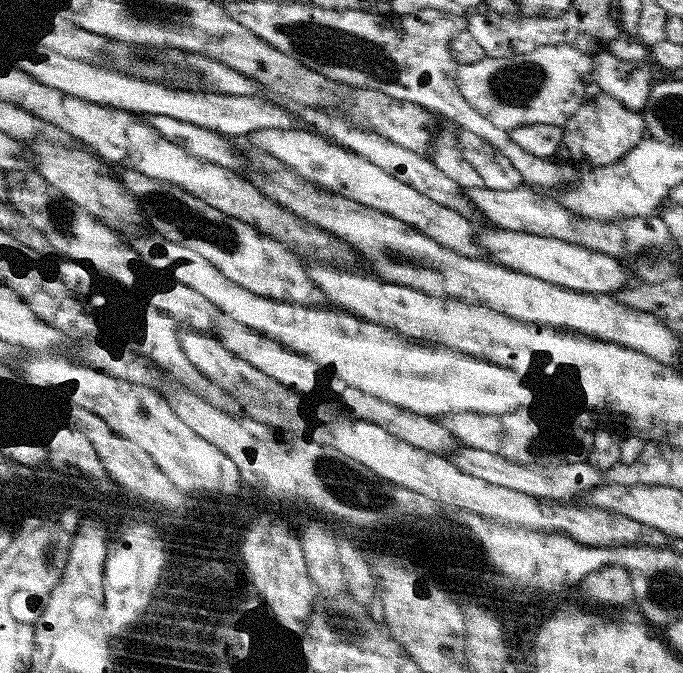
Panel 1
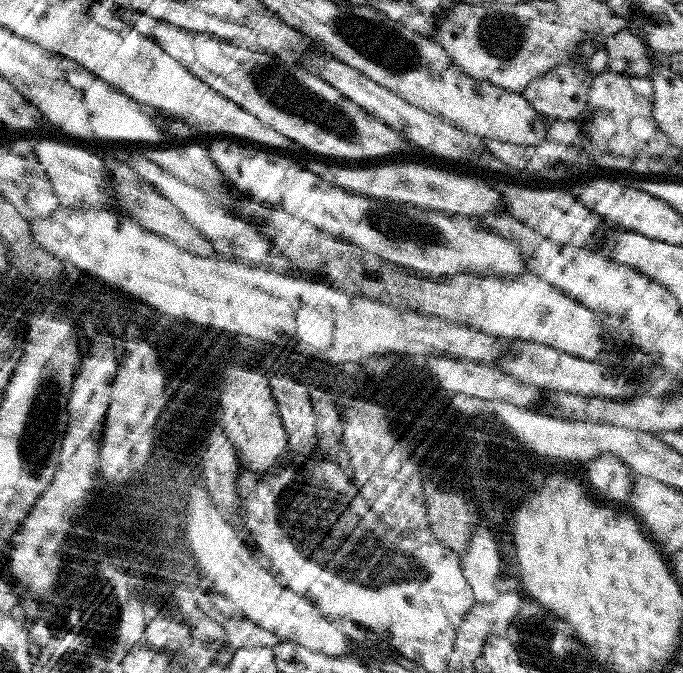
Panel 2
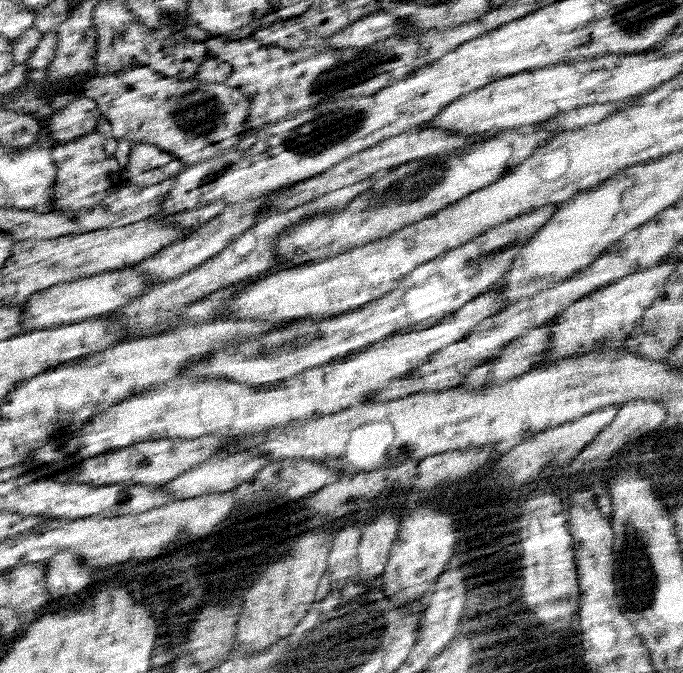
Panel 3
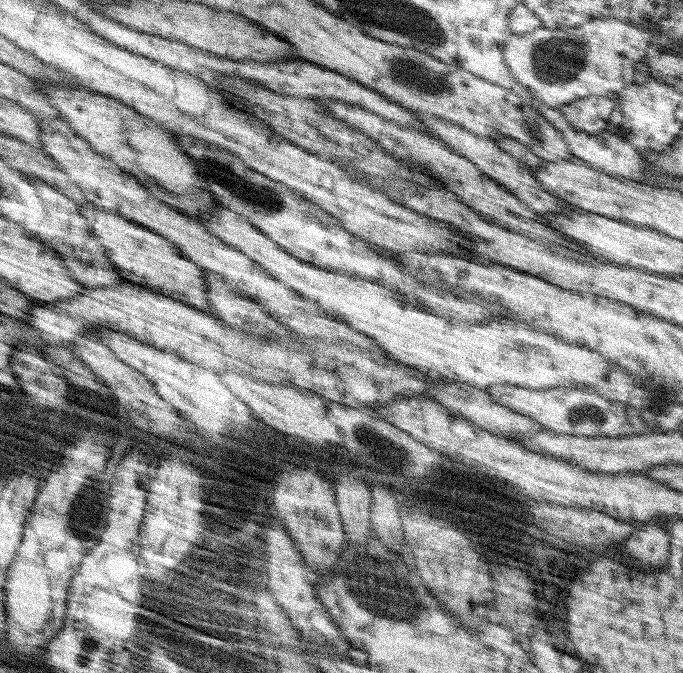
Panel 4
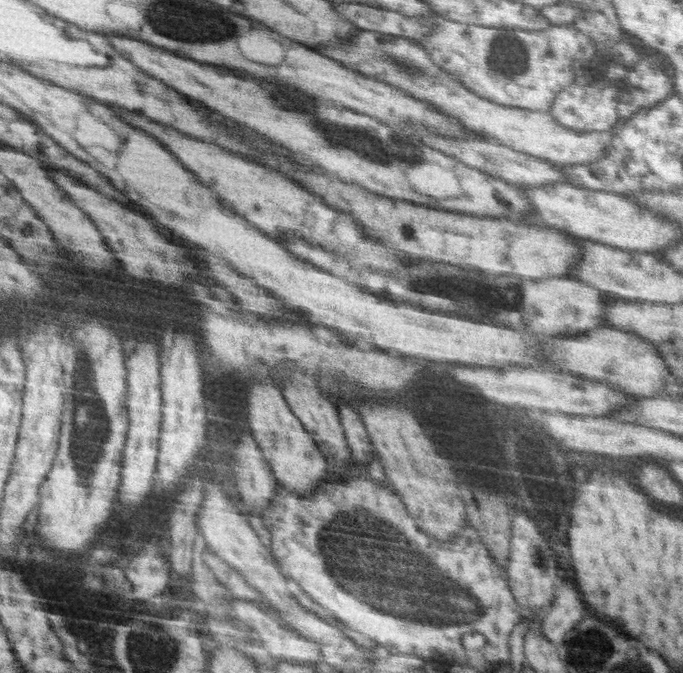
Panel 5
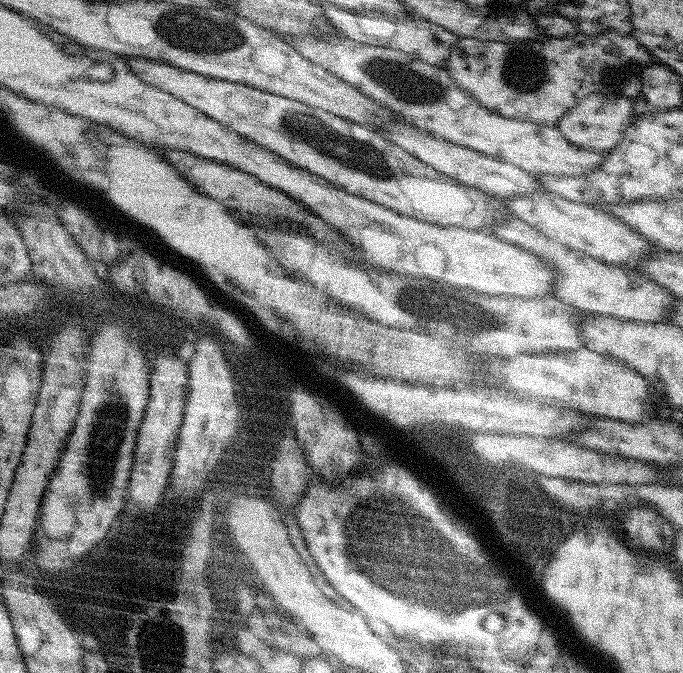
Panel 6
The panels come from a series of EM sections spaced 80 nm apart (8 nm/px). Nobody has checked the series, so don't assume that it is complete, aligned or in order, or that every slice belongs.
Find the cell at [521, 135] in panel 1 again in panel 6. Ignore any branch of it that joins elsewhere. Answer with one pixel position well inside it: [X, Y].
[598, 123]

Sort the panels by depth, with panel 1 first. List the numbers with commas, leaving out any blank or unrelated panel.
1, 4, 3, 2, 6, 5

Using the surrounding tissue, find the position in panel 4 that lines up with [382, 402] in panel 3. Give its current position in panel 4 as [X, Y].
[349, 343]

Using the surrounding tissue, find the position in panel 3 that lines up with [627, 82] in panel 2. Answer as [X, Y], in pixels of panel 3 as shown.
[76, 150]

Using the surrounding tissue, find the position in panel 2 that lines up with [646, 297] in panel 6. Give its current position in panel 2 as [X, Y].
[612, 234]

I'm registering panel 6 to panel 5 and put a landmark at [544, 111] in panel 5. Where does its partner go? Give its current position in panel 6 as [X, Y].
[553, 127]

